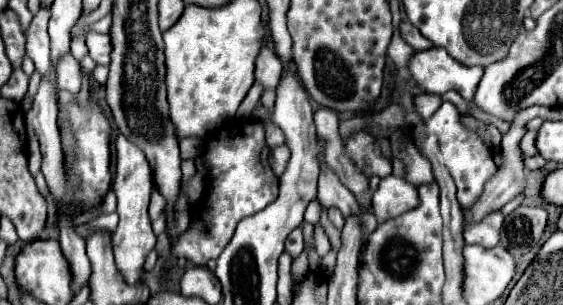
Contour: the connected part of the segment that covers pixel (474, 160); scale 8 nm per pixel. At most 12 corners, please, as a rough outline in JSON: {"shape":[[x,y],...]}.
{"shape":[[452,102],[428,120],[456,198],[468,208],[496,172]]}

